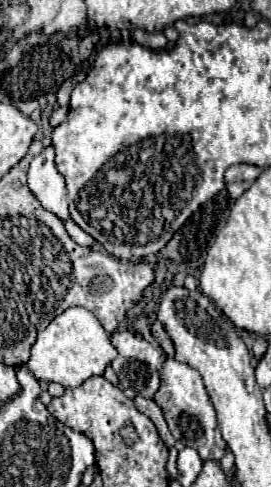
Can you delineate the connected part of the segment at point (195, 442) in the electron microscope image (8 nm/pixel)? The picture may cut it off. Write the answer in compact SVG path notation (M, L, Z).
M165 357L163 367L161 367L161 385L157 393L153 395L153 401L161 407L165 421L169 425L169 431L177 441L183 441L187 447L197 449L203 461L207 459L219 461L223 457L227 443L223 441L221 431L217 429L215 409L207 397L201 375L195 369L191 369L189 365L173 357Z

